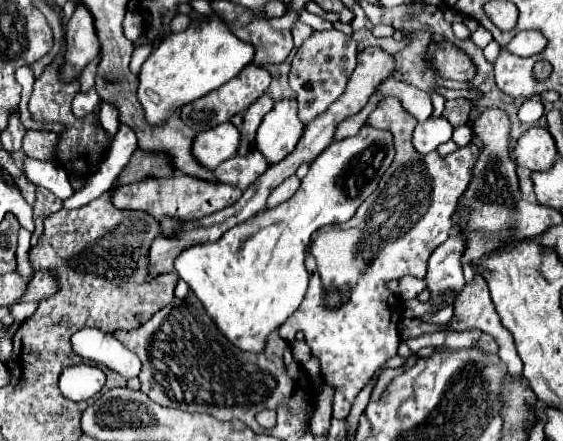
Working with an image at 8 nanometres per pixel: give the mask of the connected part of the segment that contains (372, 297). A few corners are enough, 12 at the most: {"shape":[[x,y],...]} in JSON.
{"shape":[[384,98],[396,158],[356,216],[318,230],[304,332],[344,420],[398,348],[386,284],[426,276],[478,146],[426,156]]}

